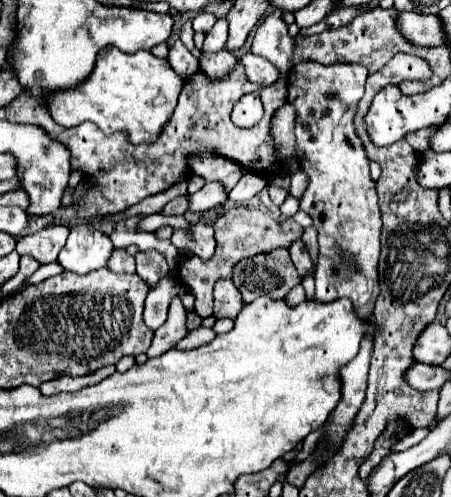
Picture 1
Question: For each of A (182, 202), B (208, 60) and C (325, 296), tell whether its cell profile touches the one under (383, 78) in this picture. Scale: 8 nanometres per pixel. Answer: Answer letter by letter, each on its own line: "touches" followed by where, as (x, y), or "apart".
A: apart
B: apart
C: touches (362, 95)

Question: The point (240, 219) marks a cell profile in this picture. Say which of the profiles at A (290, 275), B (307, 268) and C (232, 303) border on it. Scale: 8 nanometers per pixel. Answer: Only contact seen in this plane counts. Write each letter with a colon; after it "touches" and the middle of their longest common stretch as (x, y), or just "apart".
A: touches (253, 256)
B: touches (293, 242)
C: touches (213, 292)

